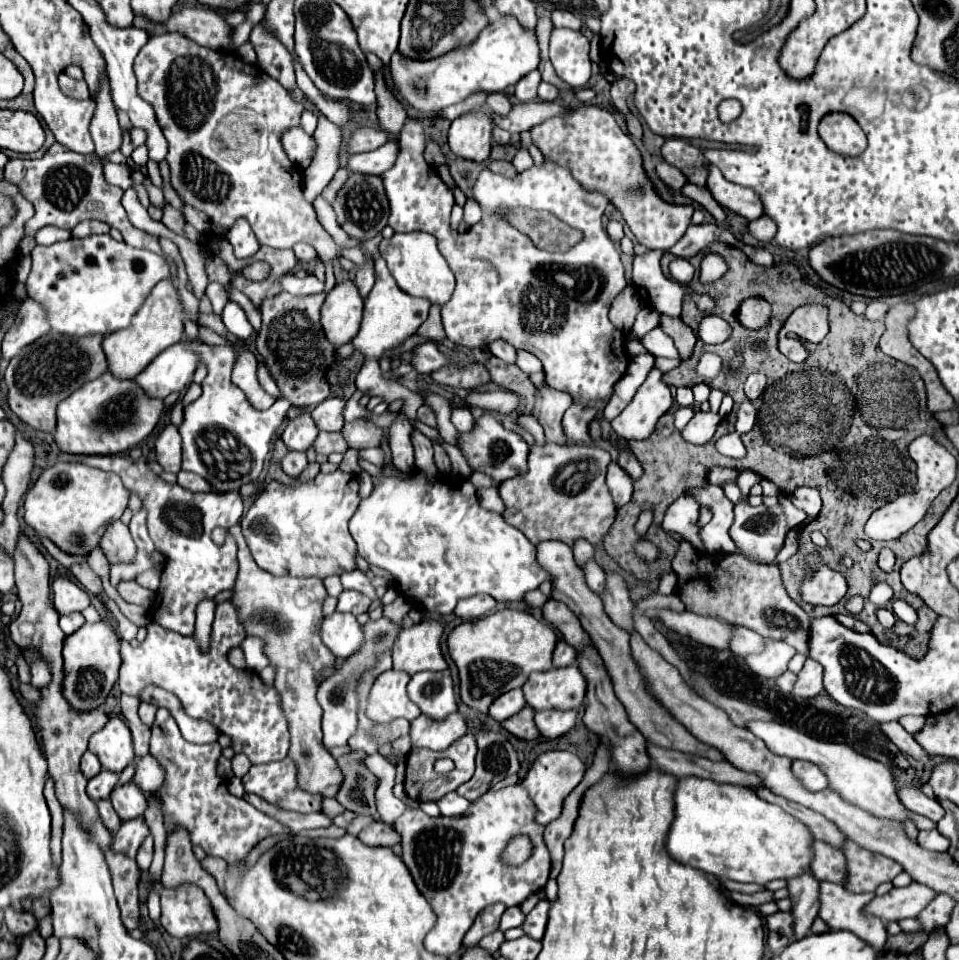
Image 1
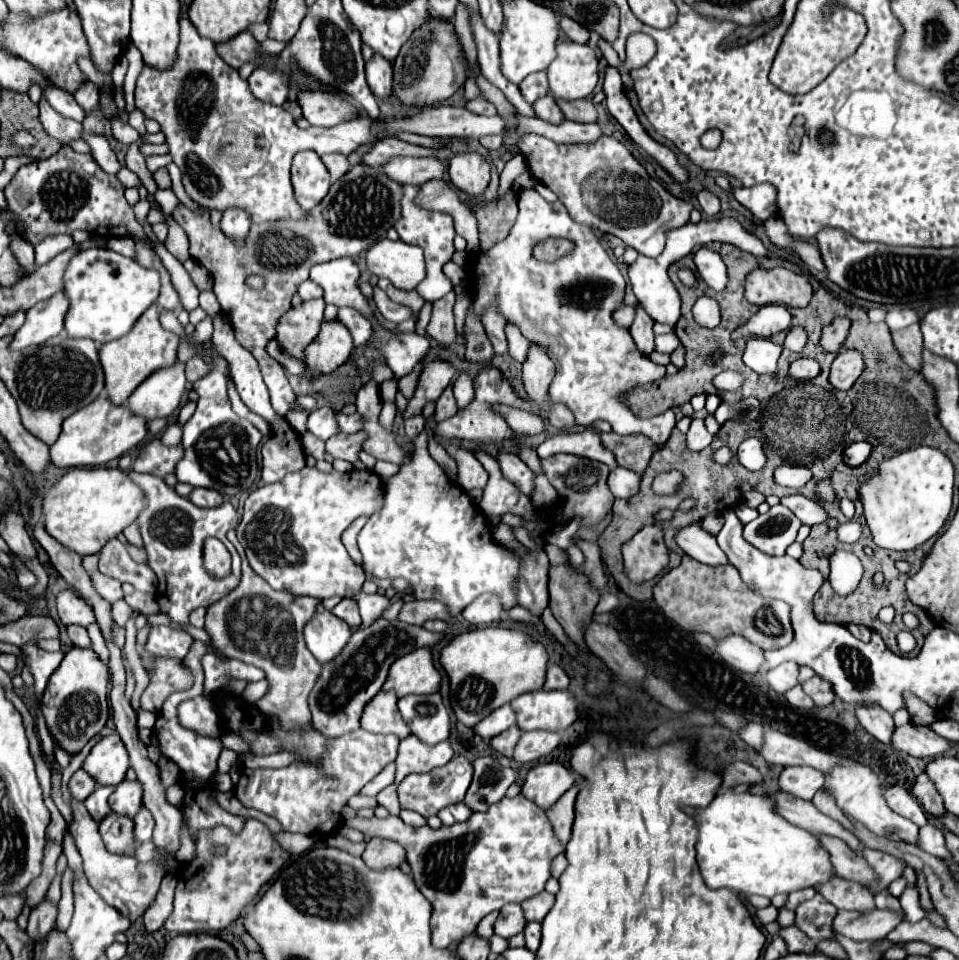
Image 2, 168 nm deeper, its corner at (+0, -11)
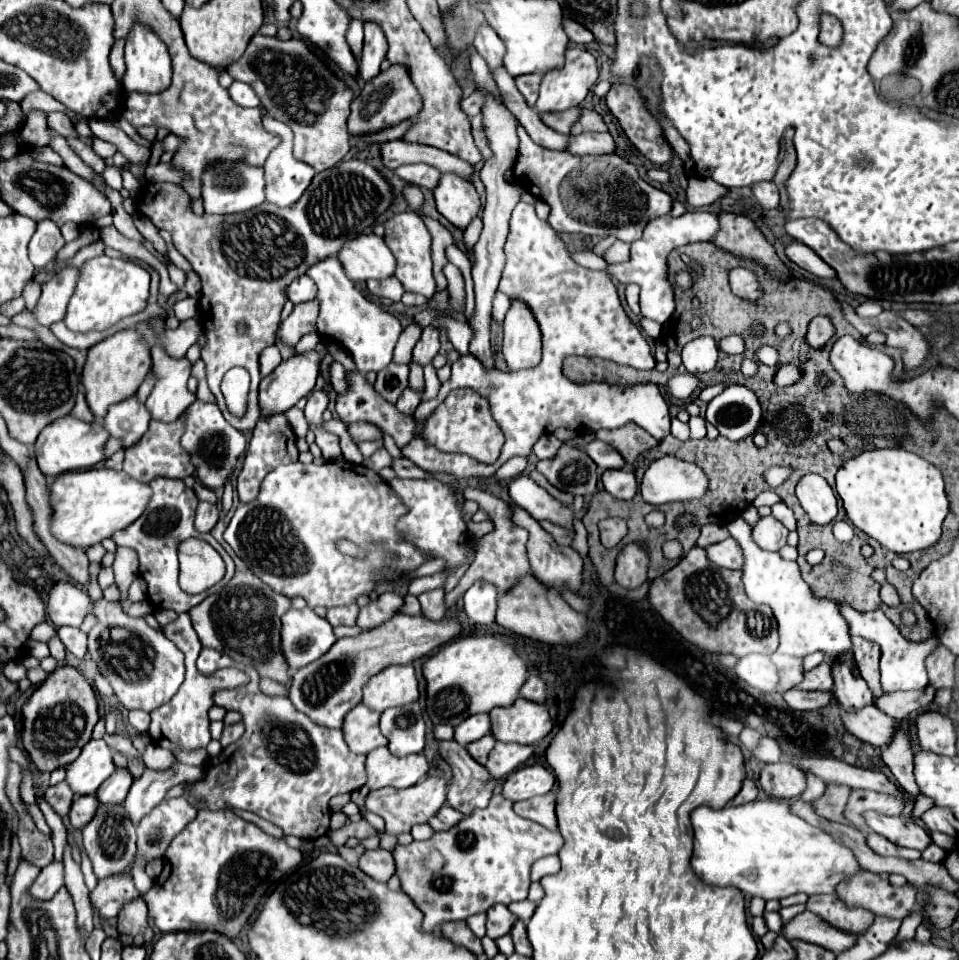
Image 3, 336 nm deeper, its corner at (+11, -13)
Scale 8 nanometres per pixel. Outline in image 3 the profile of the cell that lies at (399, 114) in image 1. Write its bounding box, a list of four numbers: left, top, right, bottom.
[360,23,388,81]

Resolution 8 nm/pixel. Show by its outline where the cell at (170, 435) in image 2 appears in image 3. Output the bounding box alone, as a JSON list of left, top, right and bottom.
[146,345,196,421]

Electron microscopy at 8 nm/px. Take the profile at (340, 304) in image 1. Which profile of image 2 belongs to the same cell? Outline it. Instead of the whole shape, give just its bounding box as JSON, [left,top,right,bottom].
[305,319,351,375]

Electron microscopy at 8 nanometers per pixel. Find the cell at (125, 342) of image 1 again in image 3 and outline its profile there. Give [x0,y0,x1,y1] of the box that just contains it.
[82,329,152,421]

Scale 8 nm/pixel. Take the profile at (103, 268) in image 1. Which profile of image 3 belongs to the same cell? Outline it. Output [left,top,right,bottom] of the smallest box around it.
[64,257,150,333]

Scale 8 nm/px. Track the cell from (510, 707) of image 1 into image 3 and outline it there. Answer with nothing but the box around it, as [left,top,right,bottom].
[454,713,490,747]

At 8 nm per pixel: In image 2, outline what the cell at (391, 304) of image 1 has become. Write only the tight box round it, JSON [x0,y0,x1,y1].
[377,279,425,315]

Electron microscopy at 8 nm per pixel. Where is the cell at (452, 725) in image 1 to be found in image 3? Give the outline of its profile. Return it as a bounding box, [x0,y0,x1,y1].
[366,747,428,789]

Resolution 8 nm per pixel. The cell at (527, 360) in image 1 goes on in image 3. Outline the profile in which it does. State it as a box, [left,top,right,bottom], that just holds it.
[492,291,510,321]

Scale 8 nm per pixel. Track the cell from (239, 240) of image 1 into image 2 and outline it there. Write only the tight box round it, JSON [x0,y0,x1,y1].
[221,209,251,247]

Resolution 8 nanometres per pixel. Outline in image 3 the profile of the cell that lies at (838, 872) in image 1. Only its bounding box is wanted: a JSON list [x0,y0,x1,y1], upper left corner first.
[806,893,874,935]

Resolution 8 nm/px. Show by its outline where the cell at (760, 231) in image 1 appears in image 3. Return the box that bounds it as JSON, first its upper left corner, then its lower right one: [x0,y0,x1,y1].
[786,243,836,279]

